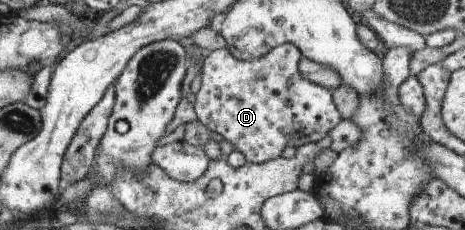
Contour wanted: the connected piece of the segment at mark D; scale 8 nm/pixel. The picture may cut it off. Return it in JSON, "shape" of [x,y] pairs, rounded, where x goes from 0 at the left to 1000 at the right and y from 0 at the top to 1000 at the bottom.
{"shape":[[[626,187],[591,204],[559,257],[514,261],[486,209],[445,226],[432,300],[432,378],[415,452],[424,522],[452,570],[473,578],[538,709],[561,713],[600,687],[615,635],[639,648],[701,596],[733,530],[733,491],[712,391],[675,361],[645,309],[654,226]]]}

